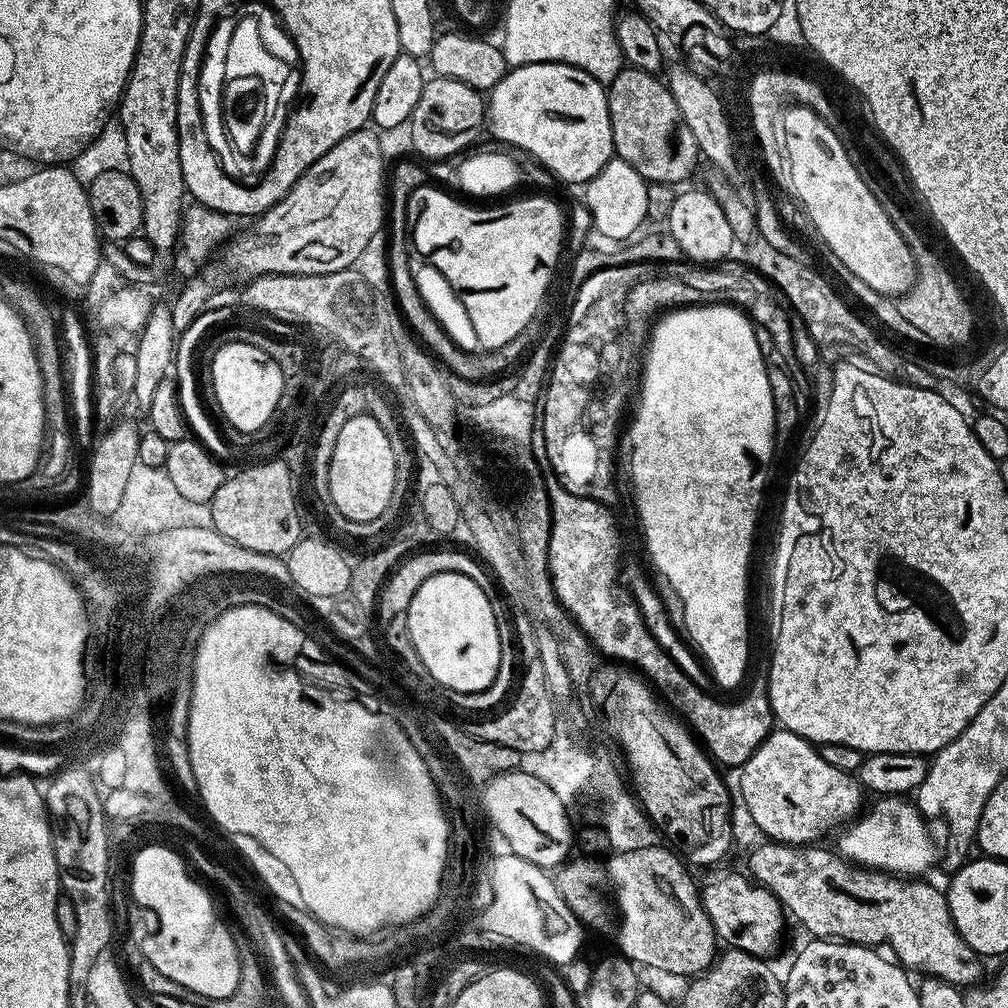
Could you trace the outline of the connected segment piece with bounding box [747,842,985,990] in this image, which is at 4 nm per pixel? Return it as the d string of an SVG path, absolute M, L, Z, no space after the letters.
M765 842L752 848L747 853L748 868L751 879L755 881L759 887L769 888L780 900L780 904L784 907L785 913L790 914L805 928L809 933L809 937L817 940L843 940L845 944L866 944L869 946L881 946L880 944L889 944L892 947L891 955L905 969L911 970L913 973L920 972L925 977L936 976L938 979L945 980L950 984L955 984L961 990L967 990L983 981L985 961L977 956L975 950L967 944L962 938L962 934L958 934L958 930L954 926L954 918L950 914L950 906L948 905L947 895L943 891L940 892L932 884L927 884L924 878L905 878L902 876L893 876L891 872L877 872L871 868L861 868L860 865L852 863L851 860L845 860L843 856L835 854L833 851L827 852L824 848L816 848L820 846L805 846L802 844L782 844L779 842Z

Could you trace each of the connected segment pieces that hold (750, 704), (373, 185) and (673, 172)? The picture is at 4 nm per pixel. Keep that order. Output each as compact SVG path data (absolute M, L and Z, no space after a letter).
M763 683L754 685L737 704L723 704L722 701L707 696L699 687L684 688L684 692L670 692L670 702L673 709L681 708L684 711L685 721L696 720L695 735L702 741L709 757L720 766L745 764L774 728L768 689Z
M368 131L351 132L349 136L342 138L342 142L338 142L330 150L326 150L326 154L322 154L322 158L318 158L318 162L314 162L306 169L304 177L298 182L294 182L292 189L274 207L259 216L253 223L256 225L249 232L242 233L238 238L236 236L229 239L223 245L222 252L225 252L224 268L230 275L248 276L244 278L255 278L257 276L329 276L335 272L340 272L344 268L353 267L357 263L356 259L367 250L368 243L379 232L381 235L386 224L386 164L384 168L384 156L380 153L380 140L375 136L377 133Z
M631 66L621 67L607 87L608 113L611 116L611 138L615 155L624 160L648 184L681 184L702 160L697 139L681 118L667 85L655 73Z

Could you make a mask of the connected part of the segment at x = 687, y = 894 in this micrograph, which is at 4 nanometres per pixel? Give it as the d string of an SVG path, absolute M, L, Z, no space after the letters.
M652 844L649 848L632 848L629 852L616 852L613 856L606 857L605 860L598 860L602 858L592 858L596 860L575 860L575 858L572 858L555 873L554 881L562 898L566 902L566 906L573 911L573 914L577 916L582 925L587 926L589 929L592 927L596 932L605 932L606 935L612 936L613 942L620 947L617 948L619 955L623 956L625 960L631 960L632 963L637 966L643 966L643 964L645 964L648 968L657 968L660 972L669 972L672 976L688 976L687 978L695 978L701 973L707 972L716 960L718 956L718 949L716 950L718 937L704 909L701 889L698 887L698 884L696 888L695 882L692 881L691 874L684 869L685 861L683 859L680 861L679 858L675 856L677 853L673 851L671 847L668 848L659 848L658 845Z

